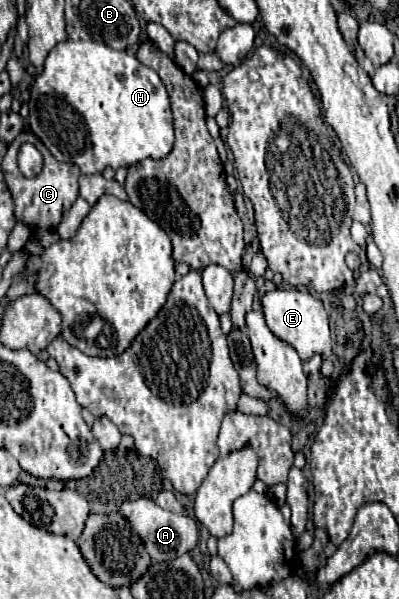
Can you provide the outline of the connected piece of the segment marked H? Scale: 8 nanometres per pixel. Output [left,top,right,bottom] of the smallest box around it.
[29,40,173,174]

